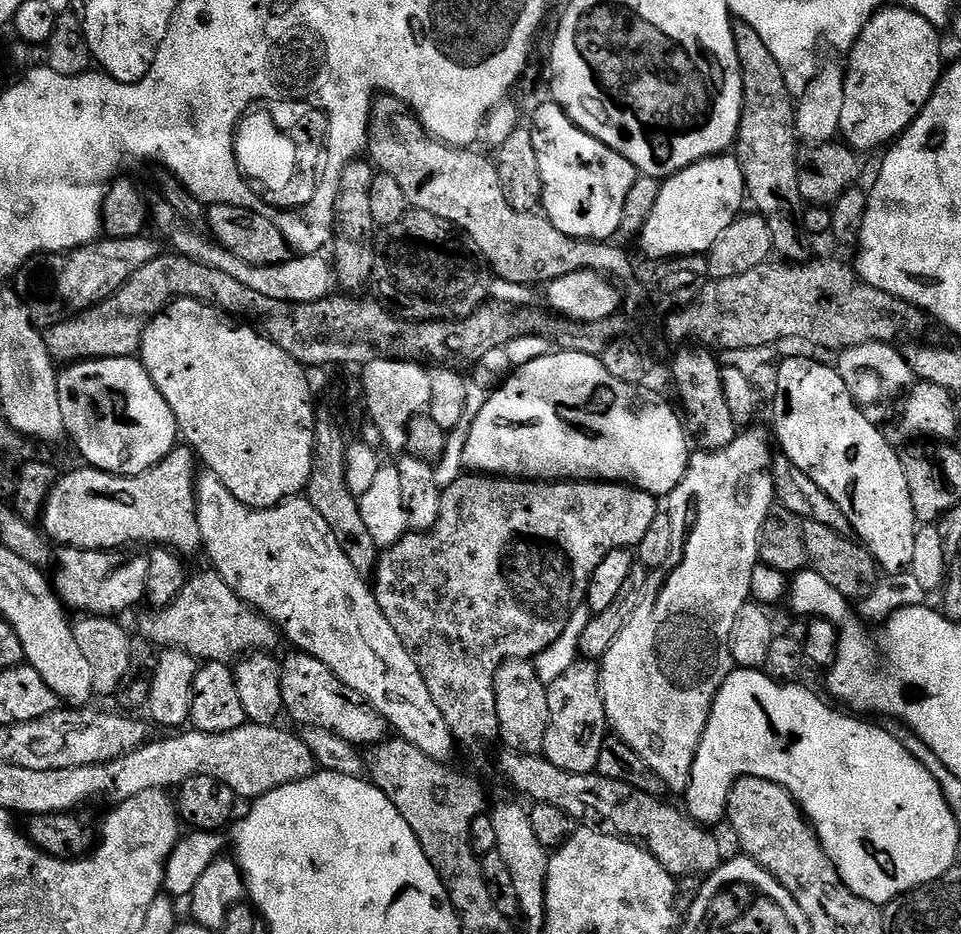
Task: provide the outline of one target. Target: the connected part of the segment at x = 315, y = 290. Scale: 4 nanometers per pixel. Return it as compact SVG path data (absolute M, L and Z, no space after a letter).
M153 203L150 208L150 216L154 224L157 224L168 235L168 240L172 243L171 251L175 255L190 258L190 262L202 262L202 266L210 266L210 270L222 270L223 273L238 278L238 282L250 286L250 290L258 290L258 294L266 294L266 298L278 298L278 302L318 302L329 299L330 293L333 291L331 288L334 288L334 268L327 259L323 260L325 258L323 255L296 254L282 264L250 266L246 262L242 262L242 258L234 258L234 254L230 254L230 250L226 250L210 239L203 231L200 233L200 230L193 230L185 224L168 204Z

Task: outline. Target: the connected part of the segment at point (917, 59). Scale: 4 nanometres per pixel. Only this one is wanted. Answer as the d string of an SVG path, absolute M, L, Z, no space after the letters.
M908 8L880 9L847 53L839 135L857 153L891 145L930 102L942 75L941 33Z

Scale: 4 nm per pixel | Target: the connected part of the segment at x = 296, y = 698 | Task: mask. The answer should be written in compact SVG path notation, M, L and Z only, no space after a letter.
M299 650L293 656L283 657L282 670L282 702L284 711L300 723L304 728L321 728L346 742L357 746L380 744L390 732L388 723L350 686L346 686L326 665L318 662L318 658Z

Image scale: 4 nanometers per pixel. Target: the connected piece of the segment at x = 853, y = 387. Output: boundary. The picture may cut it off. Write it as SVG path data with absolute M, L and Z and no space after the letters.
M871 343L846 348L839 353L838 360L840 377L842 382L846 382L846 390L850 390L853 402L863 412L864 417L877 426L883 425L889 419L888 403L896 395L899 397L907 393L914 383L912 371L904 360L903 351L890 344Z

